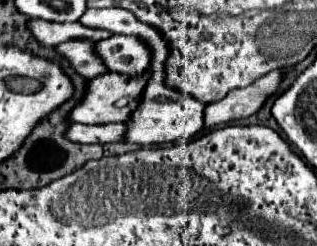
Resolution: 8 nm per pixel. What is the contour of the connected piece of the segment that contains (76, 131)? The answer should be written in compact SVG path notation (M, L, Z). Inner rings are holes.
M73 123L67 131L67 139L75 143L119 143L123 139L123 131L127 131L125 123L109 123L109 125Z

